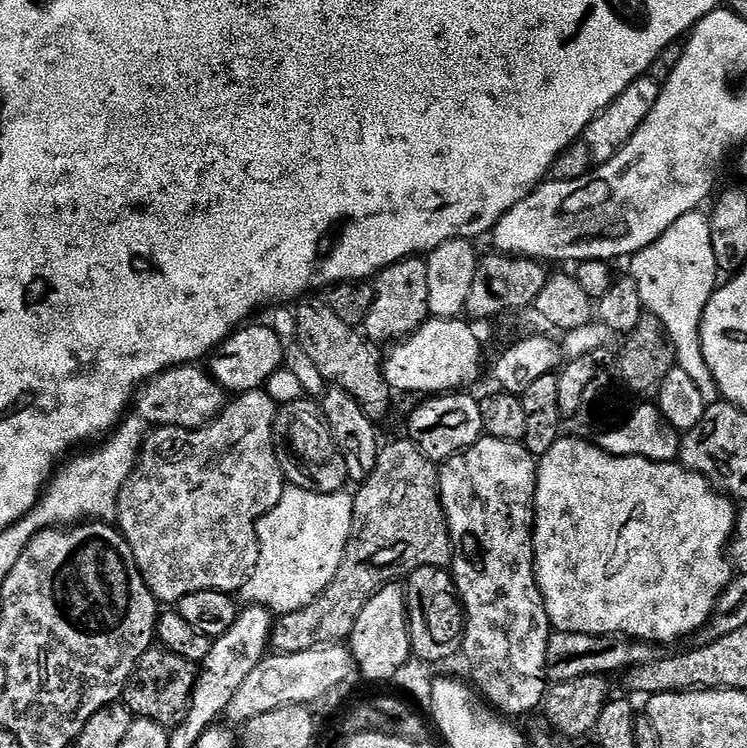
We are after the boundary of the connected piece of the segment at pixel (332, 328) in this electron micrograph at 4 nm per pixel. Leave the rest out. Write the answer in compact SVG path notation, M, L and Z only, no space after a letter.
M303 301L296 314L297 345L306 351L321 371L327 385L346 390L371 420L382 422L391 406L394 393L385 380L383 361L370 340L355 326L339 318L326 302Z

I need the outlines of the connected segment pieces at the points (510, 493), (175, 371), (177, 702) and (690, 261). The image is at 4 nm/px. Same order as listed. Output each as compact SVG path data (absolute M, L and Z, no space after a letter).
M485 435L478 443L474 446L470 446L464 452L460 452L457 456L451 456L448 460L443 461L439 465L438 471L440 473L440 501L442 502L442 506L444 507L444 517L446 518L446 522L448 523L448 533L450 534L450 538L452 539L452 562L450 565L450 571L452 573L452 580L456 584L456 595L460 597L460 602L464 606L464 647L462 649L462 656L465 656L468 659L468 668L472 671L472 680L471 683L474 685L475 691L479 693L481 697L497 713L503 714L508 718L516 718L512 716L524 716L527 712L532 712L541 707L544 702L544 693L548 691L550 684L547 679L545 679L547 670L548 670L548 643L550 642L550 638L552 637L552 633L554 631L552 623L550 622L550 618L546 614L546 602L542 598L542 594L540 593L540 587L538 586L538 582L536 581L536 555L534 554L534 550L532 549L532 526L536 518L536 466L538 460L537 457L532 456L531 453L527 451L524 447L523 443L516 443L514 441L503 441L502 438L496 438L492 436Z
M196 364L180 365L141 385L134 398L134 410L153 427L198 429L215 420L227 401L227 393L211 373Z
M153 646L146 654L142 654L134 674L128 679L122 703L133 717L153 720L163 728L171 730L182 722L182 718L186 718L194 694L197 671L197 665L193 661L178 658L178 654Z
M697 210L682 214L682 218L678 218L666 234L662 234L662 238L631 257L630 275L638 286L640 301L645 309L660 319L668 332L676 351L676 367L690 374L691 381L698 386L699 393L709 405L721 403L722 397L718 382L714 374L710 374L710 366L706 366L706 358L702 354L700 323L712 293L718 287L718 269L714 242L710 238L710 219L702 213Z

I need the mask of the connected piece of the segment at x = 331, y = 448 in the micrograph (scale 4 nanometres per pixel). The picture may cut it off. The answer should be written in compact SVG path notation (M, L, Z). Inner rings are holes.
M301 398L292 404L279 405L274 422L274 446L278 462L284 471L285 481L293 488L310 490L318 494L334 494L345 491L349 483L346 458L334 442L328 421L323 411L307 399Z

